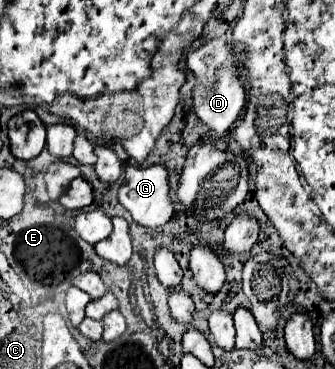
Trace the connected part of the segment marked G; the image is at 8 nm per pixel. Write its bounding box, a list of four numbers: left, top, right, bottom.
[119,164,175,228]

